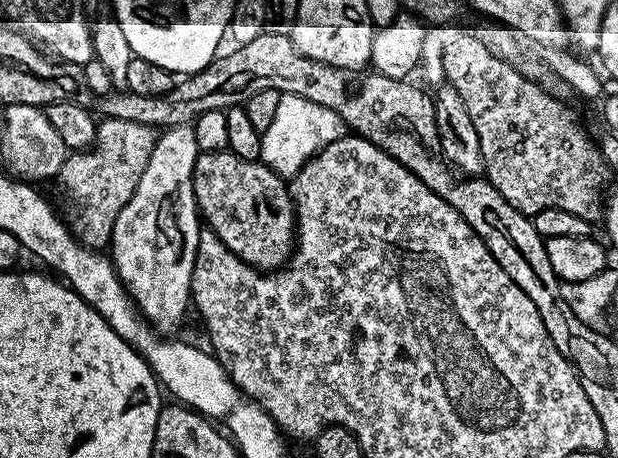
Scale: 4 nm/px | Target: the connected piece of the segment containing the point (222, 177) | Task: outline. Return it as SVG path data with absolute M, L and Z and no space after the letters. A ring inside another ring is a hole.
M228 150L224 152L198 152L197 161L193 167L193 193L197 199L200 219L207 225L208 231L215 233L219 242L223 242L223 246L227 246L227 250L234 252L240 260L258 270L276 270L289 263L295 251L295 209L290 185L279 174L275 174L275 170L271 170L260 160L244 160Z

